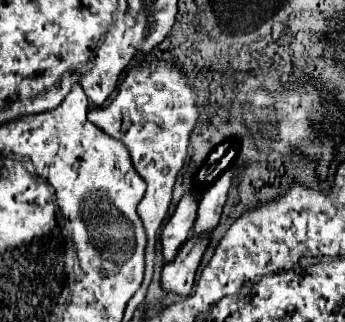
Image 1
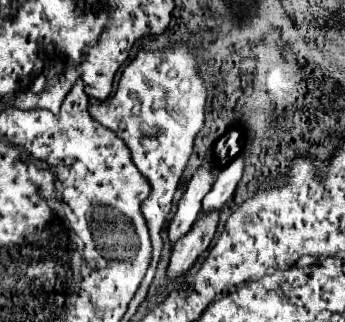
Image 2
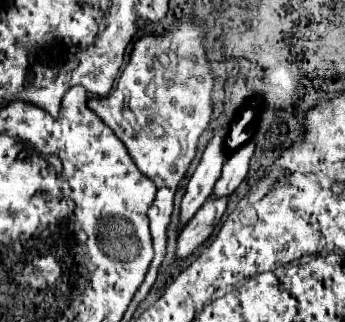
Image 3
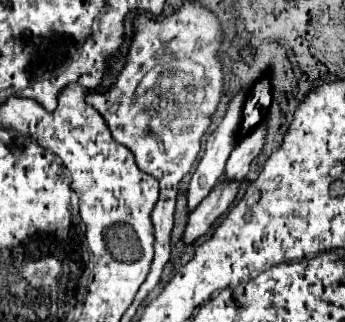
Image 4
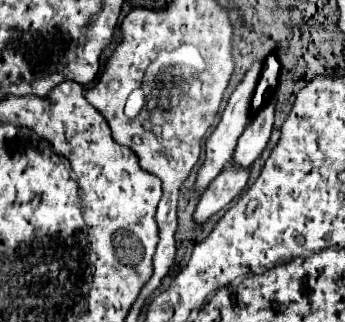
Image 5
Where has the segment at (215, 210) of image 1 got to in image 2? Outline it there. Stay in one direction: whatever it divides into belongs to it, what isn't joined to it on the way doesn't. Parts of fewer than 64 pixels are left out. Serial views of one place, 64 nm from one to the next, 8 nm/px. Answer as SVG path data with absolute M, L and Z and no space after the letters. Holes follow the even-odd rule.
M238 154L232 162L228 162L226 166L222 166L216 174L216 182L212 186L212 190L206 194L204 202L202 202L202 210L214 210L214 208L222 208L224 202L232 196L232 192L236 190L238 182L242 180L244 174L244 156Z

